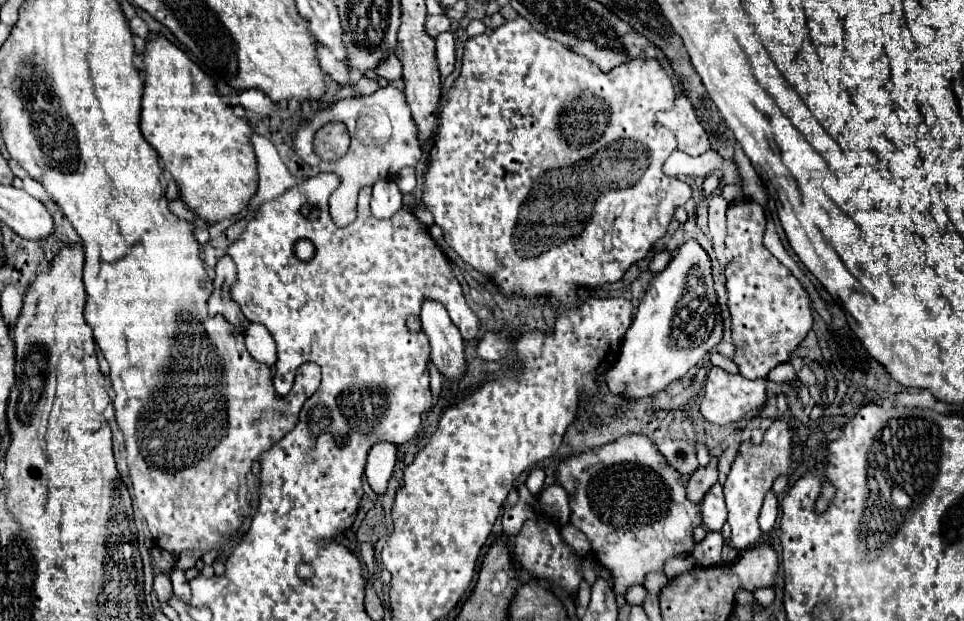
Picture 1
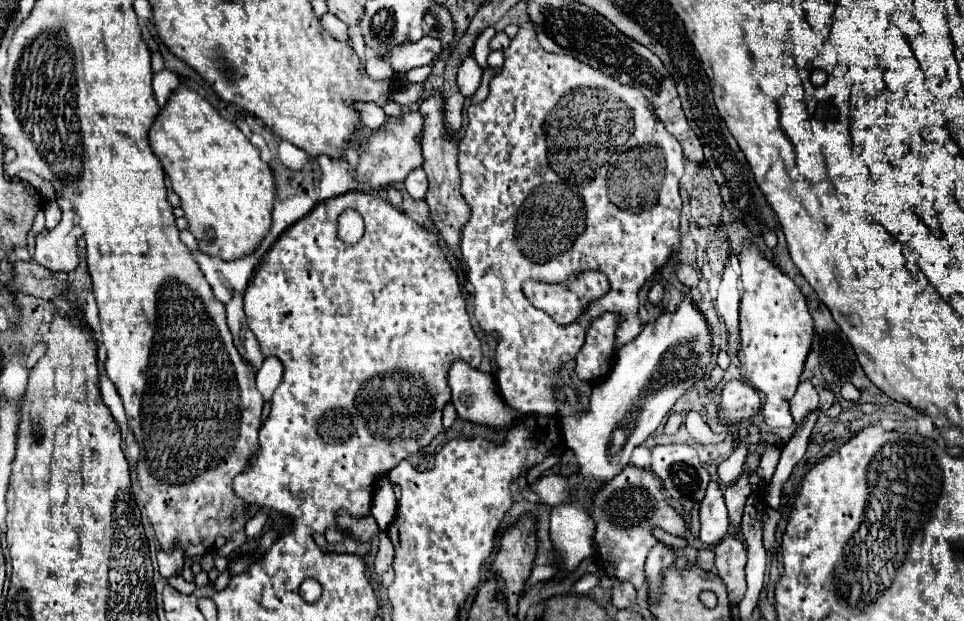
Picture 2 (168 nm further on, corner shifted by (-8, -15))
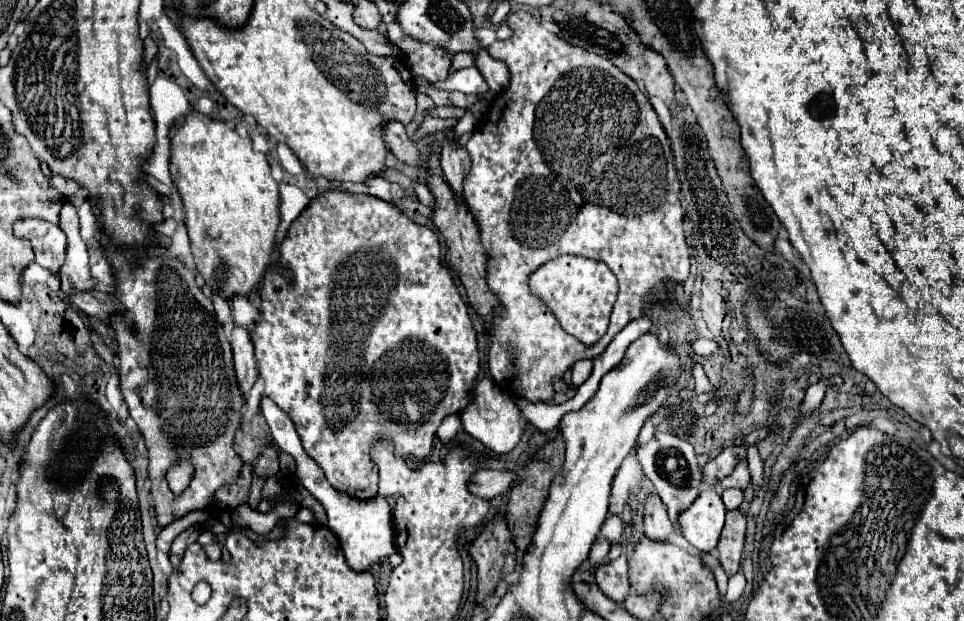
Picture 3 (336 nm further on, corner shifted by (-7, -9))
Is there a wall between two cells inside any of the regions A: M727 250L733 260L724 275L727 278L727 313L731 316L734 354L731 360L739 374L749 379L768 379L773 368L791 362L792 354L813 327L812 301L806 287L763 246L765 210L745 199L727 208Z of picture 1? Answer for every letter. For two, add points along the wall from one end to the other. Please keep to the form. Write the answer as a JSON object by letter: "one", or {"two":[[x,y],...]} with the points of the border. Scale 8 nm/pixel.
{"A":"one"}

